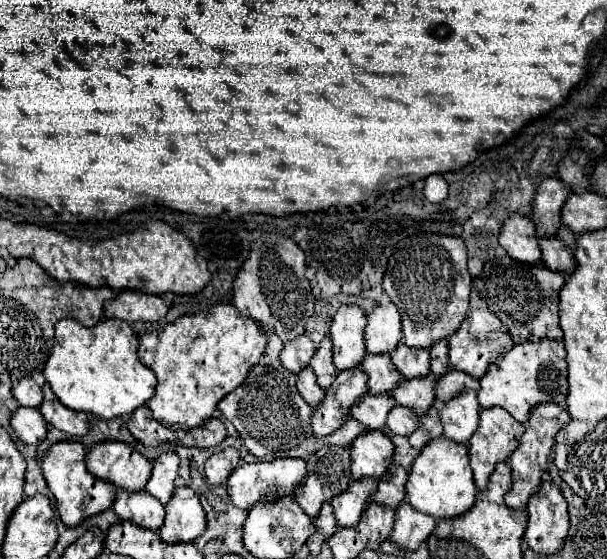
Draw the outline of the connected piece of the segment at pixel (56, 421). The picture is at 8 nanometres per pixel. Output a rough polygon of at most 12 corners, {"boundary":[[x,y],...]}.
{"boundary":[[43,385],[39,411],[51,427],[75,437],[89,429],[87,413],[75,413]]}

